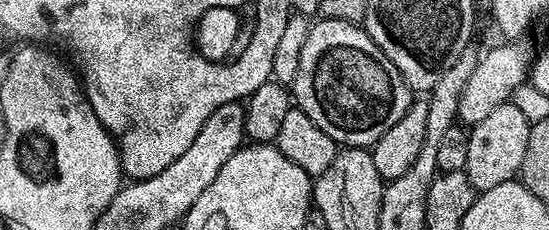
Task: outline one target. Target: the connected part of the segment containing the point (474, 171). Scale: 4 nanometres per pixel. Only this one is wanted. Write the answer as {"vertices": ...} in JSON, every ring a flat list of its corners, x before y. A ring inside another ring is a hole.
{"vertices":[[504,103,493,107,493,112,486,119,481,119,481,123,470,126,467,134,469,159,467,160,465,172,469,183,473,183,473,187,477,191,492,189,506,181,516,180,520,176,523,168,523,160,525,159,525,147,529,147,529,131,531,130,533,121,532,118,527,118,527,113,521,106,515,104]]}

